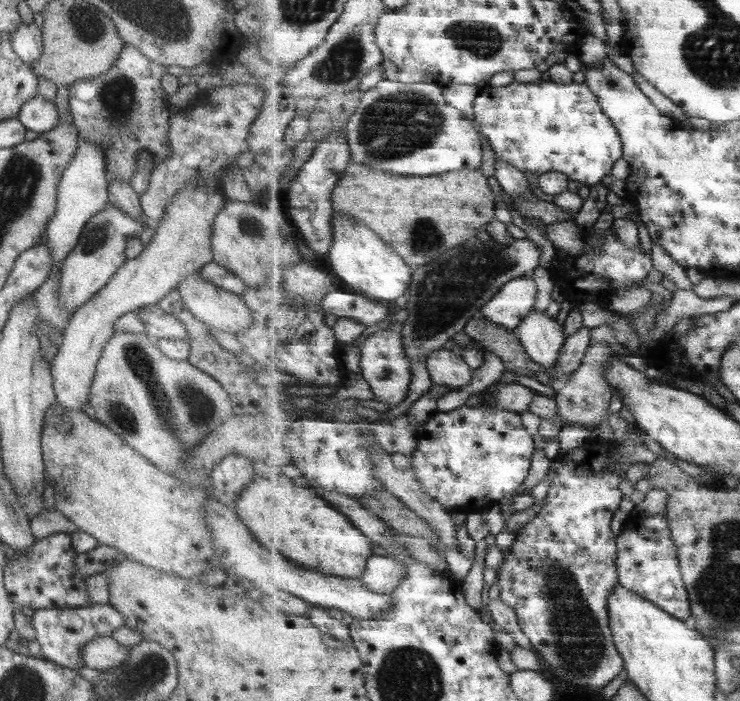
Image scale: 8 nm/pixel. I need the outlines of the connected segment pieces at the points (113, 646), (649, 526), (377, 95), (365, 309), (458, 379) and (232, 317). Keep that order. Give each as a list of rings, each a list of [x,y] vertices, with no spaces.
[[[97,636],[83,643],[79,658],[87,668],[107,670],[118,667],[127,656],[127,647],[109,636]]]
[[[664,512],[652,516],[634,516],[633,524],[627,523],[627,529],[618,535],[618,569],[620,574],[620,585],[632,590],[635,594],[640,594],[649,602],[660,606],[663,610],[675,618],[689,620],[692,615],[692,605],[688,593],[688,587],[684,585],[684,577],[680,569],[680,555],[676,542],[673,542],[671,527],[668,526],[668,519]]]
[[[380,80],[375,87],[364,92],[357,112],[348,122],[347,137],[354,161],[403,176],[437,176],[465,169],[479,170],[485,154],[481,130],[478,131],[473,122],[465,118],[464,112],[447,102],[440,83]]]
[[[344,287],[334,288],[318,302],[318,308],[323,314],[333,314],[337,318],[352,318],[364,324],[369,331],[378,328],[378,325],[387,319],[387,306],[389,304],[355,294]]]
[[[444,349],[431,351],[427,361],[429,373],[436,385],[457,391],[469,386],[475,378],[475,371],[469,367],[462,355],[455,356],[452,351]]]
[[[198,270],[182,280],[176,288],[181,295],[184,307],[198,320],[214,331],[223,330],[235,334],[252,325],[252,314],[240,295],[221,290],[200,277]]]

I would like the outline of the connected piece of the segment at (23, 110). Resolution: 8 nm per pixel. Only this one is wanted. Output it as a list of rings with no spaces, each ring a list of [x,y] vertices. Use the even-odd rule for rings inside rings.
[[[35,94],[23,102],[16,119],[27,130],[44,133],[59,123],[58,116],[54,102],[45,100],[41,95]]]

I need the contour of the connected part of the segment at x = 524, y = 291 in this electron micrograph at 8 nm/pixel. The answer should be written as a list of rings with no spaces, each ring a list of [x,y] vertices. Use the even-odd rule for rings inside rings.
[[[523,275],[507,282],[483,307],[479,316],[515,331],[534,310],[538,299],[538,284],[532,275]]]

